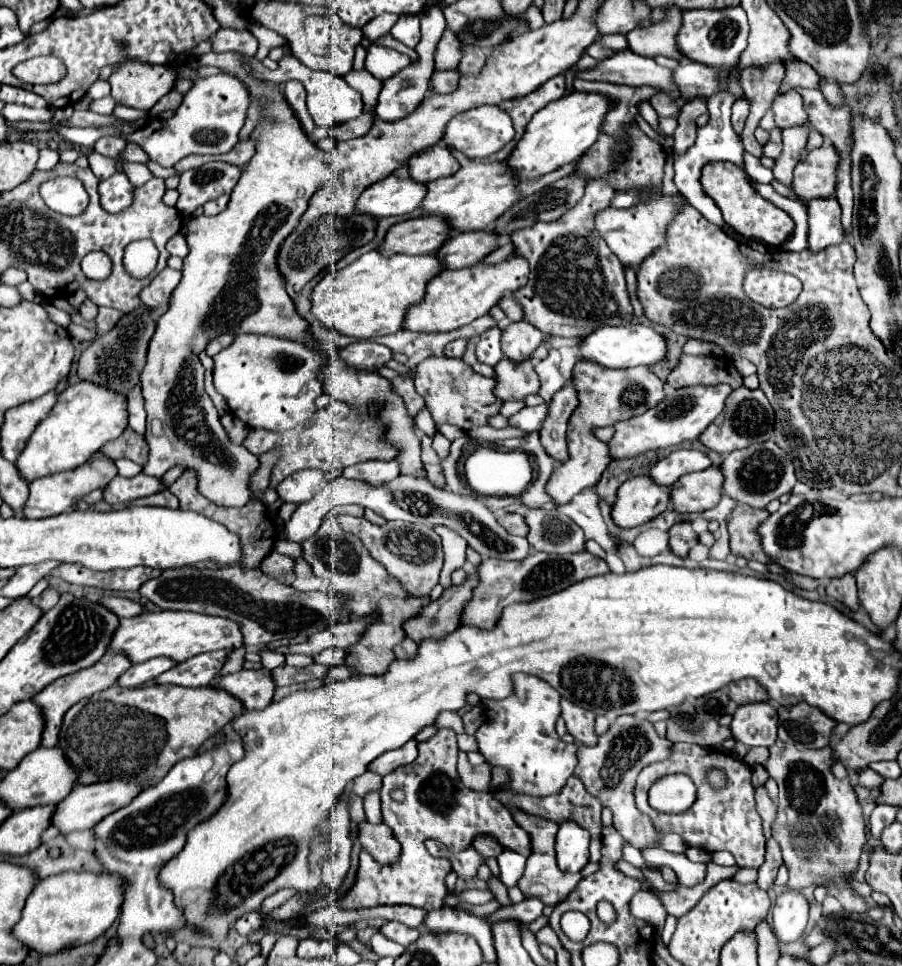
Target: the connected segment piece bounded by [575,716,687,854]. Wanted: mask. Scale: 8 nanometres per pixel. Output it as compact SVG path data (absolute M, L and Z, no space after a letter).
M619 716L611 728L599 736L597 746L587 748L581 746L577 752L579 764L575 768L575 776L585 784L587 792L597 796L603 806L609 806L613 810L613 826L617 828L617 832L635 848L647 848L647 846L657 846L663 848L667 852L675 852L675 854L685 854L687 852L687 844L683 844L681 836L675 834L667 834L663 836L661 832L655 832L655 826L649 822L647 816L643 816L635 804L635 780L637 774L641 772L641 768L645 768L647 764L665 760L669 754L669 746L671 742L667 738L659 738L653 730L653 724L647 720L641 720L641 726L633 720L633 716Z

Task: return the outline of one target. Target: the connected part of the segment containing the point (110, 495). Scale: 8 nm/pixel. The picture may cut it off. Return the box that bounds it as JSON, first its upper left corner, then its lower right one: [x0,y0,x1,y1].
[103,474,165,504]

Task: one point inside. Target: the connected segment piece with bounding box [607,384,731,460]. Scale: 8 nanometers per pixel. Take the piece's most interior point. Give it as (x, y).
(685, 413)

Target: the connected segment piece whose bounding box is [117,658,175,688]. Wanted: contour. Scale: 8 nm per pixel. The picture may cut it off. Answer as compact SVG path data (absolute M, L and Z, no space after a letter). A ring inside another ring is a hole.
M151 658L147 662L133 664L127 672L123 672L119 676L117 684L123 686L123 688L139 688L139 686L155 680L159 674L167 672L173 666L175 666L175 662L169 660L169 658Z

